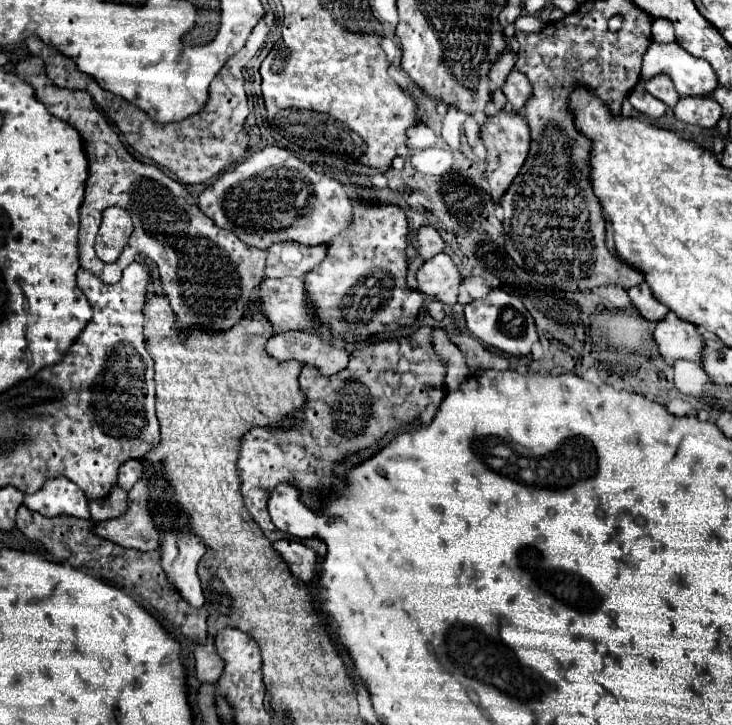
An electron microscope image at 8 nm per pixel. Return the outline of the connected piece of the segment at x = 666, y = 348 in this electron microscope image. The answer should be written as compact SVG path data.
M667 313L663 321L655 327L655 341L659 345L659 353L665 357L669 365L673 365L677 359L689 359L699 363L701 359L701 335L697 333L697 327L689 321L679 319L675 313Z

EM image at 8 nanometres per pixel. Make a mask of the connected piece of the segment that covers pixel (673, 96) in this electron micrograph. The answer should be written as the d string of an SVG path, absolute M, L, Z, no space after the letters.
M657 75L657 77L653 77L653 79L647 83L645 89L647 89L653 97L661 99L667 107L675 107L677 99L679 99L679 93L675 91L673 81L671 81L667 75Z

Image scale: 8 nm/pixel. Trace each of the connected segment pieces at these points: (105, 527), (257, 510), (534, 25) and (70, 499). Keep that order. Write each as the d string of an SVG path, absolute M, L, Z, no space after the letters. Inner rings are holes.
M139 481L127 493L127 511L117 519L95 523L95 533L121 547L153 551L159 547L159 533L147 511L147 483Z
M431 327L417 329L411 337L401 339L381 339L375 343L367 343L365 347L359 347L351 353L349 365L357 365L357 369L343 369L335 373L335 377L323 377L315 365L303 365L299 375L299 387L305 393L305 405L303 409L287 415L281 423L281 427L253 427L241 437L241 449L237 459L237 473L241 479L241 495L243 505L253 517L253 521L261 527L263 535L273 543L279 539L293 539L287 533L279 531L267 513L267 499L275 485L289 481L295 483L301 493L303 501L309 507L317 505L317 493L327 491L335 485L333 477L333 463L339 461L347 453L355 453L361 449L367 449L369 445L377 443L385 433L397 429L409 427L429 403L439 403L447 389L443 383L445 377L445 365L435 357L433 345L431 345Z
M520 16L514 23L518 30L531 30L531 32L541 31L548 21L544 21L538 16Z
M53 477L45 481L43 489L39 489L37 493L25 495L23 503L29 509L39 511L47 517L73 515L73 517L89 519L85 493L73 481L67 481L65 477Z

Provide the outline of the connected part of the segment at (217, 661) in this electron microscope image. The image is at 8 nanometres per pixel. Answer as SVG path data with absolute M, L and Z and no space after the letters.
M211 637L205 645L199 645L195 651L195 671L201 683L215 683L223 673L223 659L217 655Z

